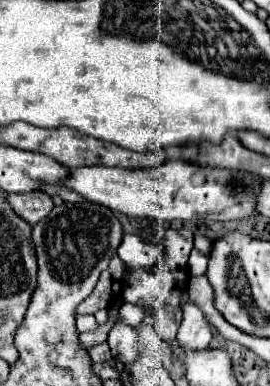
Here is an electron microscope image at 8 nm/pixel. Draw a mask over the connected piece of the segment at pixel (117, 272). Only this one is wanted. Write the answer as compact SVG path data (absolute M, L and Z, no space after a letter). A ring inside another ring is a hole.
M115 255L109 263L109 267L101 273L93 293L81 301L76 313L81 315L93 315L99 309L109 309L111 303L117 299L119 293L119 279L121 279L121 289L125 281L125 263Z

